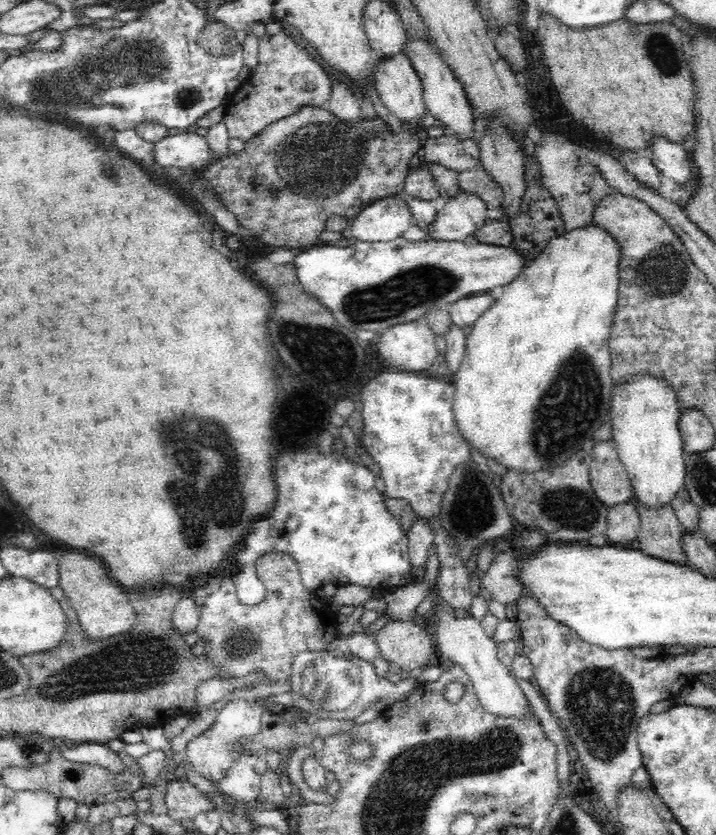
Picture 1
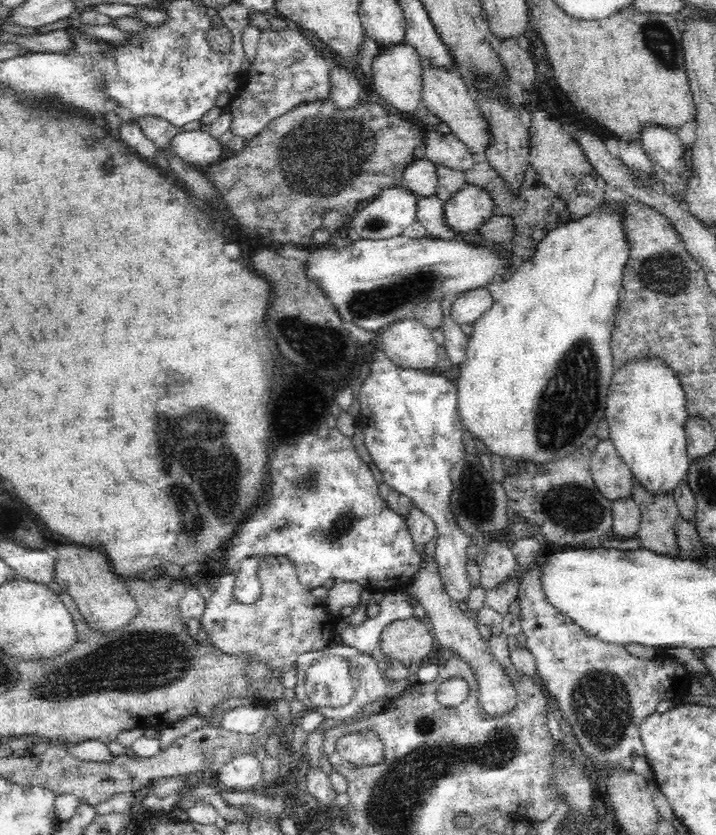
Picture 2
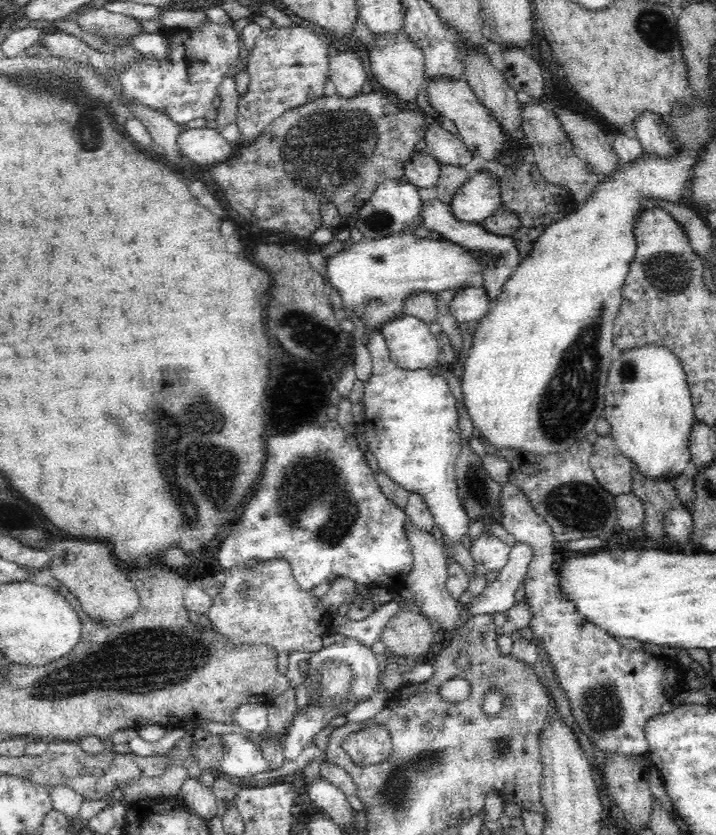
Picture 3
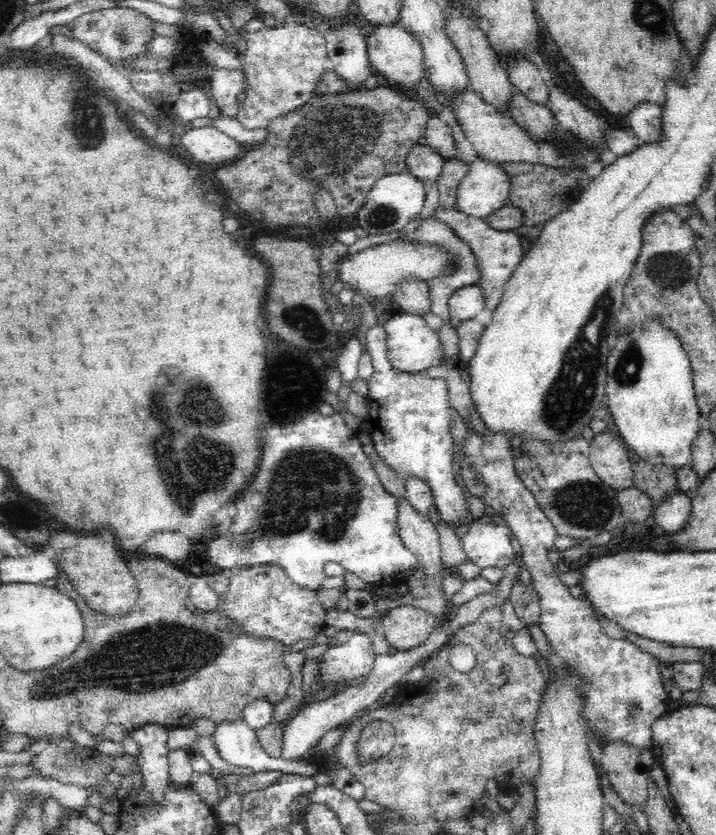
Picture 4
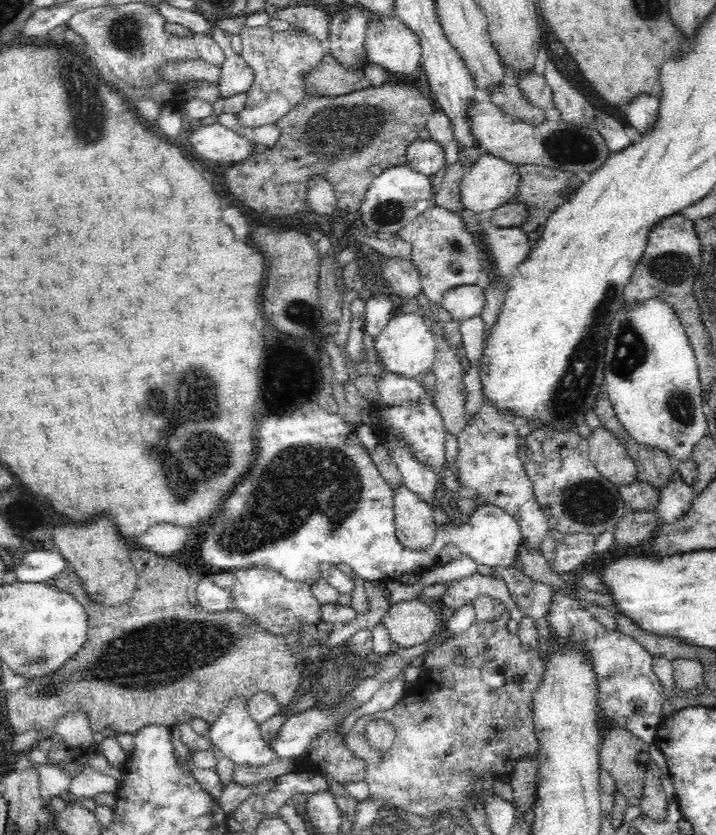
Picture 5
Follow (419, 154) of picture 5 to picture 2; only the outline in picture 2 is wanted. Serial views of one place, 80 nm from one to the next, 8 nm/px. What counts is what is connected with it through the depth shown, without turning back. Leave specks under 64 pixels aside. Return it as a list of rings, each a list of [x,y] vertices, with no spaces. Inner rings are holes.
[[[426,157],[415,158],[412,162],[409,162],[404,169],[403,177],[405,178],[405,186],[412,189],[419,197],[436,194],[438,184],[438,173],[436,170],[438,170],[438,167],[439,165]]]

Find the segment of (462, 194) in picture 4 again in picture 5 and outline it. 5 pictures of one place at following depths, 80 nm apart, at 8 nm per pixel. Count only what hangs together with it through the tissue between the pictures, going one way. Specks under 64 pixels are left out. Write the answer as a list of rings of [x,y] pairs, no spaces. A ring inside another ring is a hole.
[[[486,152],[479,156],[478,160],[464,176],[460,193],[462,193],[462,202],[466,212],[480,214],[489,213],[501,204],[513,200],[516,190],[520,186],[520,173],[518,173],[518,165],[514,161],[508,161],[504,157],[492,155]]]

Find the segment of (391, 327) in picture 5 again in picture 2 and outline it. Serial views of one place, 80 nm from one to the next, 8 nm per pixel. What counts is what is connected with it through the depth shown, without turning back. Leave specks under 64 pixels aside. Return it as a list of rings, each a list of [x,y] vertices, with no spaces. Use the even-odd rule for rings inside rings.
[[[417,319],[400,320],[390,324],[379,332],[379,340],[385,354],[391,359],[393,364],[400,369],[411,369],[416,371],[434,371],[437,362],[439,346],[432,337],[432,331]]]

